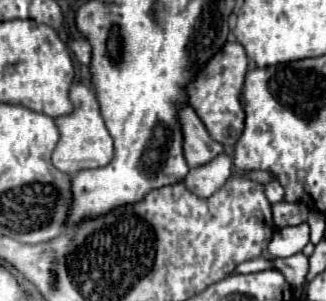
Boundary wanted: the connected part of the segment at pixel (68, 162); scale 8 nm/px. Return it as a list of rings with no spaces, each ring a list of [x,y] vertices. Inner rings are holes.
[[[74,84],[70,88],[70,98],[74,102],[74,112],[68,116],[56,118],[56,126],[60,130],[60,140],[58,140],[56,152],[52,154],[54,166],[58,166],[58,170],[62,170],[62,172],[76,174],[80,170],[100,168],[100,166],[110,164],[110,160],[114,158],[114,140],[106,130],[94,90],[84,84]]]

